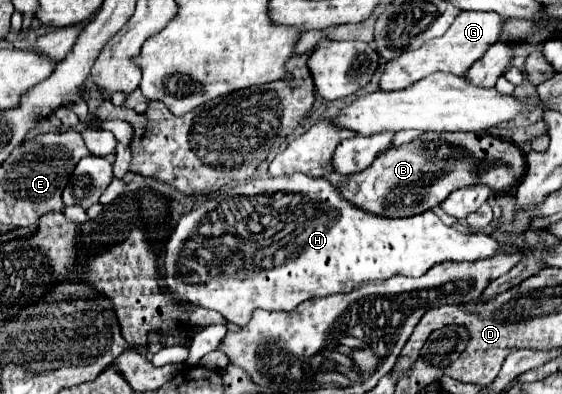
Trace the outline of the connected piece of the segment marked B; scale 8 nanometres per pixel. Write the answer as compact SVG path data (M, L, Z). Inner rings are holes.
M423 133L421 139L411 141L411 145L401 147L389 147L385 153L381 153L373 165L363 169L361 173L349 175L337 189L341 191L343 199L349 199L355 207L361 207L363 211L369 211L373 215L381 217L413 217L417 213L429 211L443 203L443 199L455 191L469 185L489 185L495 193L509 191L517 185L517 181L525 175L525 157L509 141L503 141L499 137L487 135L487 133Z

